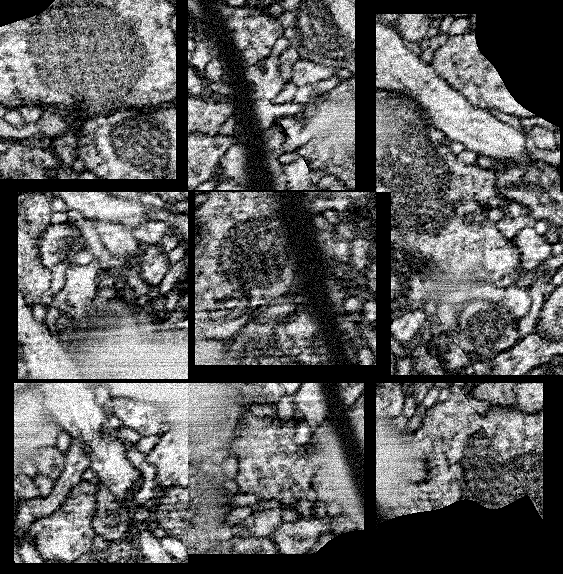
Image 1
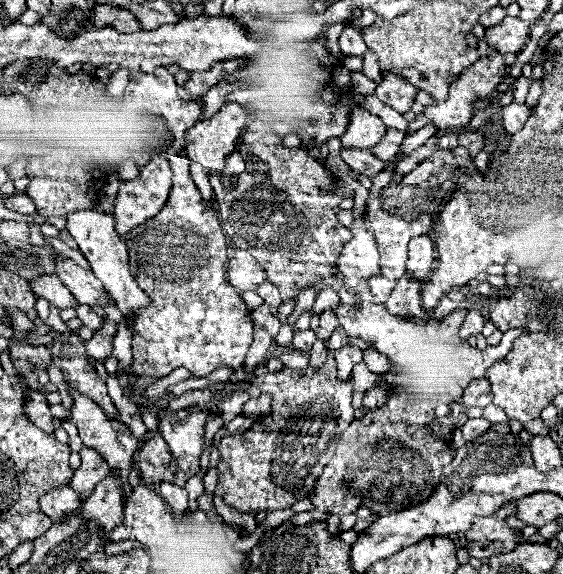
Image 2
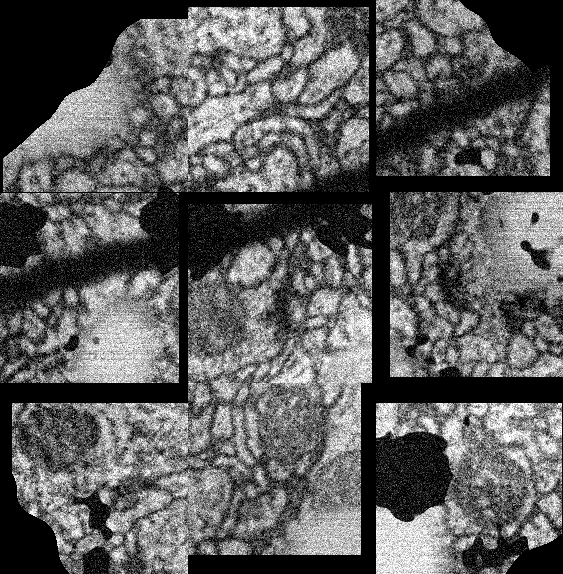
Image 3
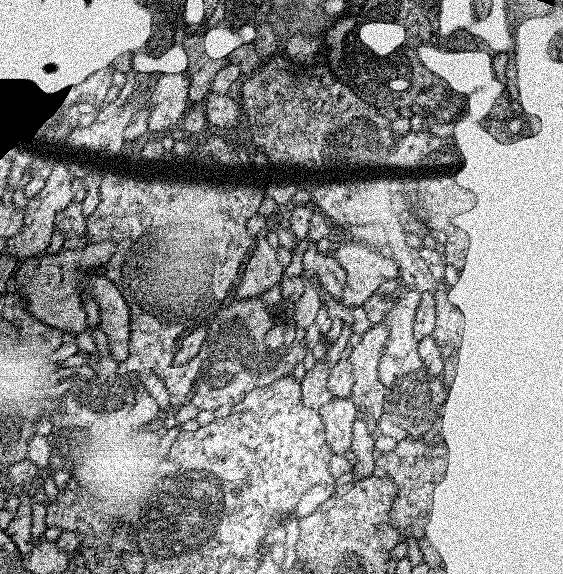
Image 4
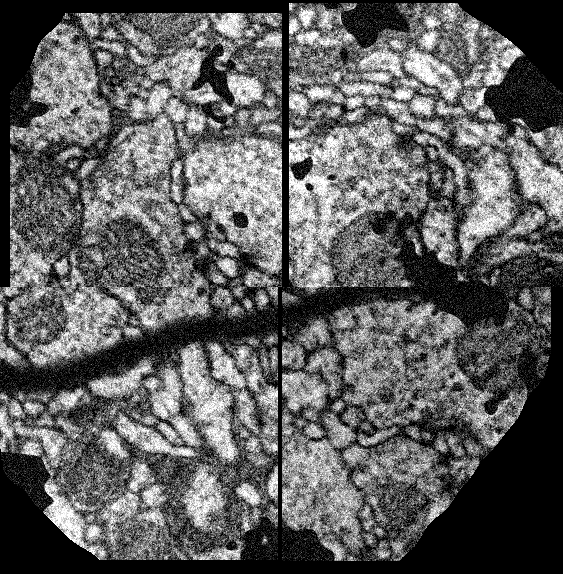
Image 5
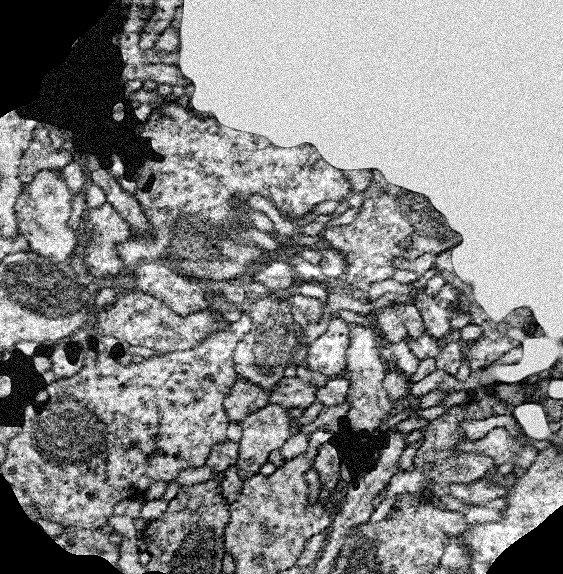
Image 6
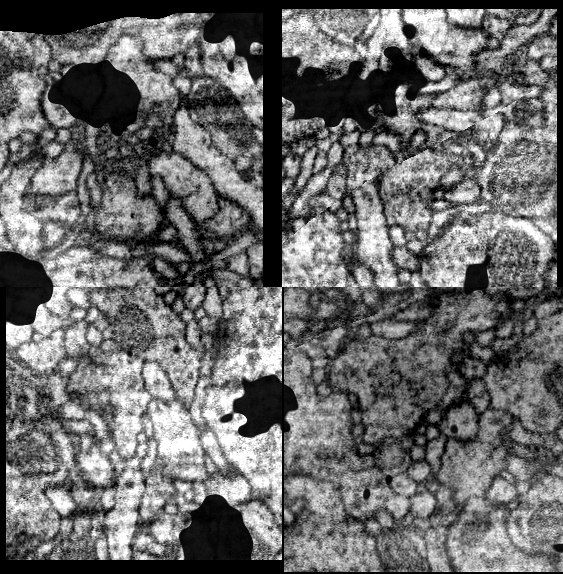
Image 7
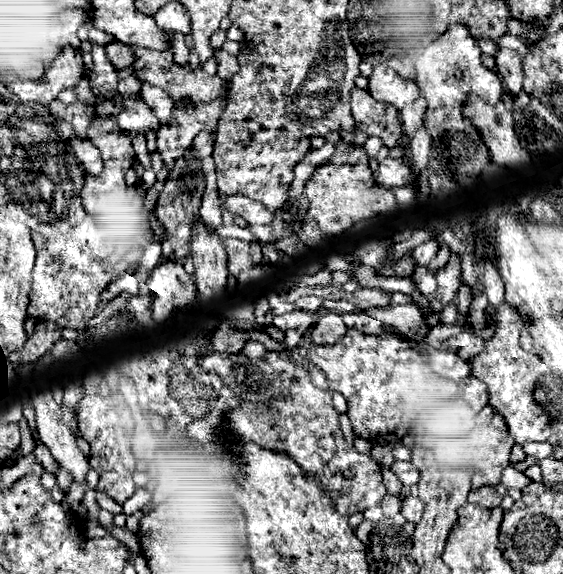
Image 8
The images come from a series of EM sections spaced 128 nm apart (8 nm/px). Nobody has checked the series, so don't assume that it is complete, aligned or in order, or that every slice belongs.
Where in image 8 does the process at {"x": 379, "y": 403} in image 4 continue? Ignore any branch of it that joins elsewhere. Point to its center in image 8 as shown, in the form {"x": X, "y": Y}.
{"x": 175, "y": 139}

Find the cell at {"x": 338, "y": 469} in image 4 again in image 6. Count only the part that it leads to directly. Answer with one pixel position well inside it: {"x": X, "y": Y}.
{"x": 185, "y": 542}

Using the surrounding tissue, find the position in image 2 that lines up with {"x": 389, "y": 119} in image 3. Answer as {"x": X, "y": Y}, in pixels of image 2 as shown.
{"x": 203, "y": 488}

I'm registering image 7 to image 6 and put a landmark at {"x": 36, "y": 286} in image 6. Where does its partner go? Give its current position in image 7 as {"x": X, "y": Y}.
{"x": 134, "y": 134}

